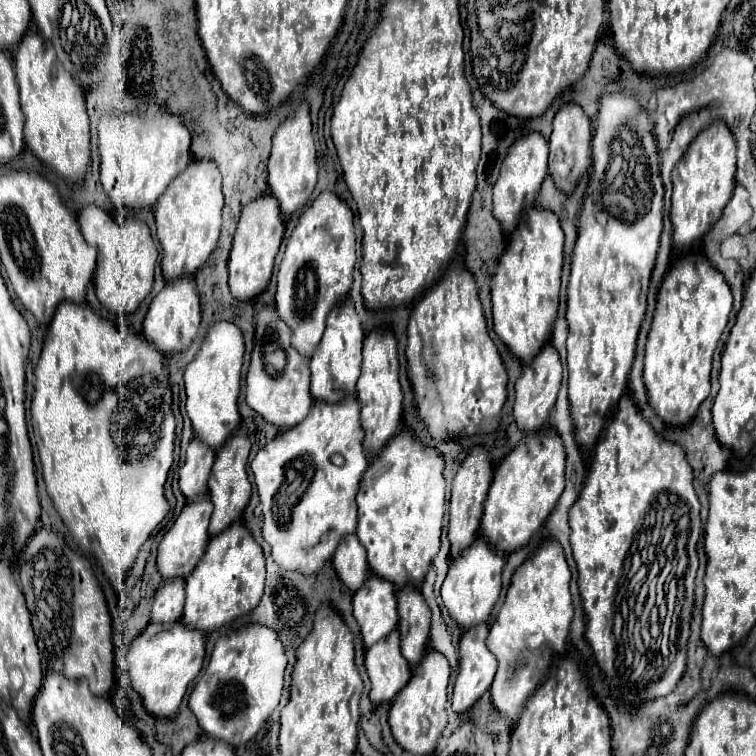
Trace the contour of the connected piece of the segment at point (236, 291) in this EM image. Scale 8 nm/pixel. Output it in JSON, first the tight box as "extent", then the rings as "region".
{"extent":[227,194,285,300],"region":[[[269,194],[259,196],[241,210],[241,218],[237,224],[237,232],[233,238],[229,264],[227,264],[229,290],[233,298],[249,300],[267,288],[271,272],[273,272],[273,260],[277,256],[283,232],[285,232],[285,226],[283,226],[279,202],[273,196]]]}

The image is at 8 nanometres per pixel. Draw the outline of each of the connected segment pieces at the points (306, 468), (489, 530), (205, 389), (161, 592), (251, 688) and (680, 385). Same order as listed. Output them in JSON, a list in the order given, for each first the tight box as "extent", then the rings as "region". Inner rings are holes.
[{"extent":[251,394,369,574],"region":[[[345,394],[343,400],[337,404],[315,400],[309,416],[301,424],[281,432],[269,444],[259,448],[259,452],[255,454],[251,462],[251,474],[263,510],[263,538],[271,546],[271,556],[281,568],[313,574],[327,560],[331,560],[339,538],[355,532],[357,528],[355,494],[359,488],[359,480],[369,466],[367,454],[361,446],[363,436],[365,434],[361,432],[357,398],[353,394]],[[333,454],[339,454],[343,458],[341,466],[331,462]]]},{"extent":[481,428,565,554],"region":[[[555,428],[539,432],[541,446],[519,444],[497,466],[481,518],[481,530],[493,550],[509,554],[525,546],[551,514],[565,488],[565,450]]]},{"extent":[185,322,243,448],"region":[[[215,322],[203,342],[199,352],[195,354],[193,362],[185,368],[185,392],[187,404],[185,410],[191,418],[193,432],[211,448],[219,448],[221,442],[239,426],[241,416],[237,410],[237,396],[239,396],[239,382],[241,382],[241,366],[243,366],[243,336],[231,322]]]},{"extent":[151,578,185,622],"region":[[[169,578],[163,580],[153,596],[153,614],[151,622],[173,622],[179,620],[183,614],[185,604],[185,592],[183,592],[183,580]]]},{"extent":[189,624,287,746],"region":[[[247,624],[247,626],[241,626],[233,632],[229,632],[227,636],[221,636],[215,642],[215,648],[209,658],[209,666],[207,666],[205,674],[199,678],[197,686],[193,688],[195,694],[191,692],[191,696],[189,696],[189,708],[197,716],[199,726],[209,736],[223,740],[229,746],[247,744],[249,738],[253,738],[253,734],[257,734],[263,728],[269,714],[277,708],[277,704],[281,700],[285,666],[287,666],[287,658],[285,658],[283,642],[281,642],[279,634],[265,624]]]},{"extent":[643,254,733,424],"region":[[[687,254],[665,274],[645,342],[643,370],[649,402],[665,424],[689,424],[699,404],[709,396],[711,358],[729,322],[731,306],[733,296],[725,276],[711,266],[705,254]]]}]

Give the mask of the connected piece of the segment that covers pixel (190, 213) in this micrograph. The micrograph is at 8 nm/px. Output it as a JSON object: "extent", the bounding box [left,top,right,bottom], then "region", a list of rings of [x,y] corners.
{"extent":[155,158,223,280],"region":[[[207,158],[191,160],[191,164],[169,184],[169,188],[155,204],[157,238],[163,250],[161,266],[167,280],[181,278],[183,274],[193,276],[203,266],[203,262],[217,246],[221,212],[223,212],[223,192],[217,164]]]}

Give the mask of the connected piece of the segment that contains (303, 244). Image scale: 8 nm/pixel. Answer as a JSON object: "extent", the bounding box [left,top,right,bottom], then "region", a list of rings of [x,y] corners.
{"extent":[277,192,355,356],"region":[[[323,192],[293,230],[277,274],[277,310],[293,332],[293,346],[311,356],[325,332],[329,310],[349,294],[355,268],[355,228],[351,208],[331,192]]]}

